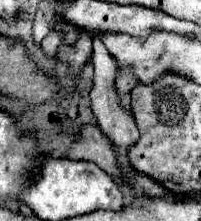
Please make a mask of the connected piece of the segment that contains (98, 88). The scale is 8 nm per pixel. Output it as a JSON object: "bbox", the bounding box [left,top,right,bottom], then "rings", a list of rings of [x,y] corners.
{"bbox":[91,30,139,172],"rings":[[[97,30],[95,38],[93,38],[93,58],[91,58],[91,60],[93,60],[93,66],[95,66],[95,78],[93,78],[93,90],[91,90],[91,108],[93,108],[93,114],[95,114],[97,124],[99,124],[99,128],[103,130],[103,134],[109,136],[109,138],[113,140],[113,144],[117,146],[117,150],[119,150],[119,164],[121,164],[123,172],[127,172],[127,168],[129,168],[127,148],[137,142],[139,130],[137,130],[133,112],[127,110],[127,108],[121,104],[121,96],[117,94],[117,88],[115,88],[117,62],[113,62],[113,56],[109,54],[109,50],[105,50],[105,44],[101,42],[101,34],[103,34],[103,32]]]}

